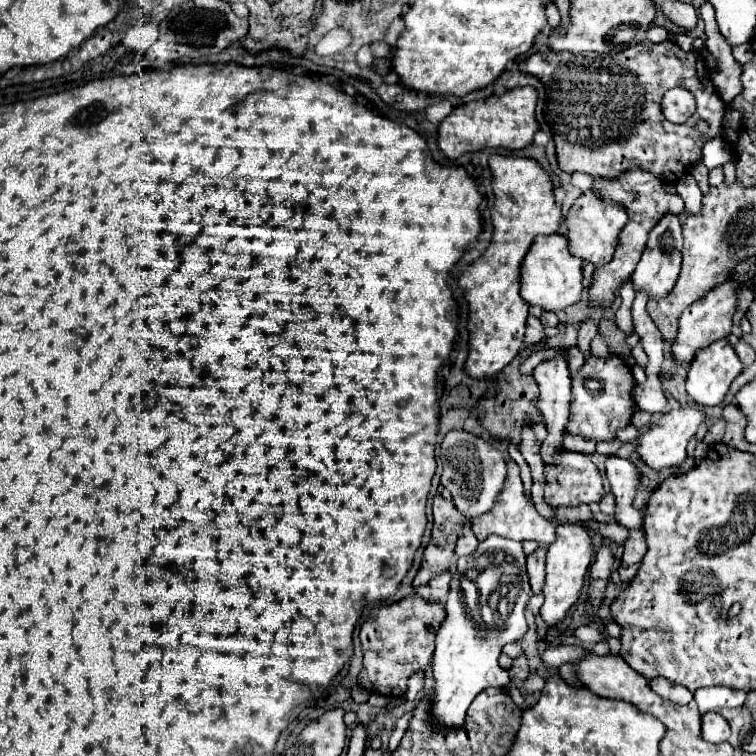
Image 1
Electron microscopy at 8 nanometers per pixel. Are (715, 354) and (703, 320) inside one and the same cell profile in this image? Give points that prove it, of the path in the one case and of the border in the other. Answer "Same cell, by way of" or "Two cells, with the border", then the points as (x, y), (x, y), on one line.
Two cells, with the border (689, 365), (692, 365), (701, 350), (704, 350), (717, 340), (726, 338)

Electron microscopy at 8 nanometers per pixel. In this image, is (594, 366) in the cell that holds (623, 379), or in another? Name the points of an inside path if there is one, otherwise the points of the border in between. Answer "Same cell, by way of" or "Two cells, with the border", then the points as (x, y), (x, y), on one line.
Same cell, by way of (607, 374)

